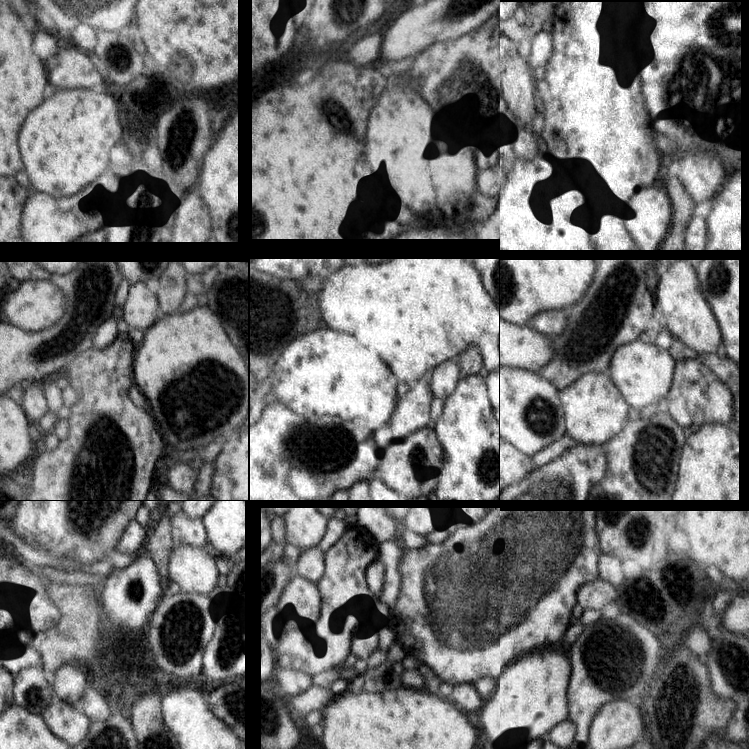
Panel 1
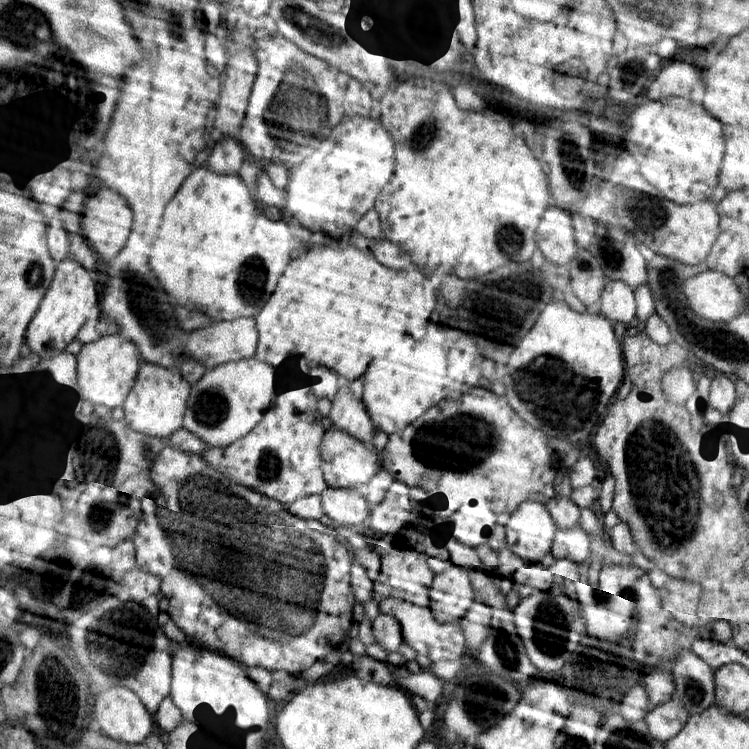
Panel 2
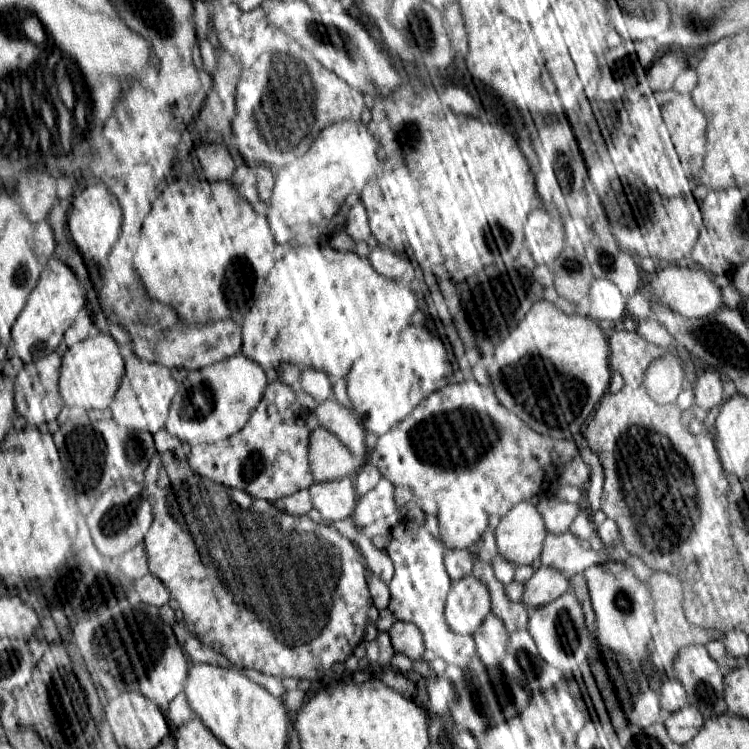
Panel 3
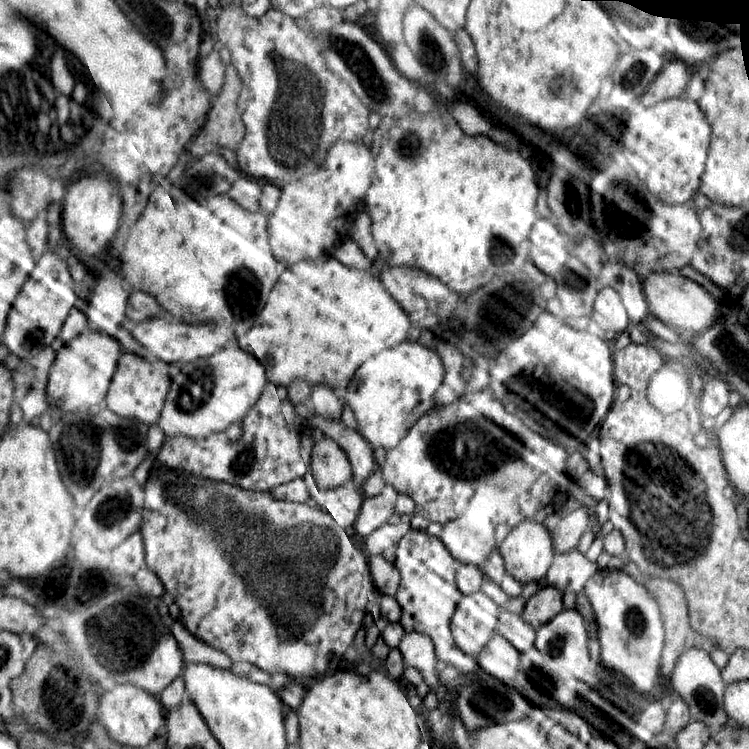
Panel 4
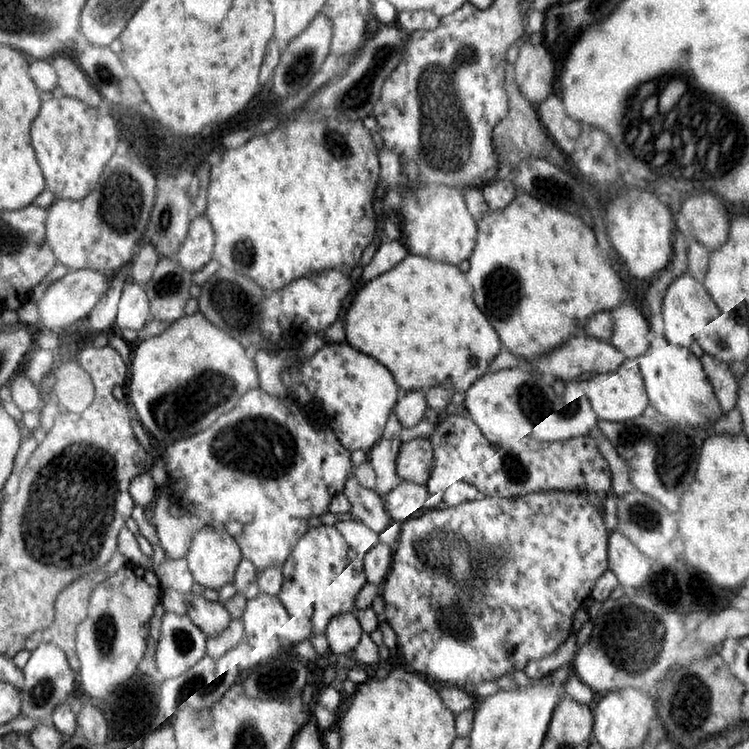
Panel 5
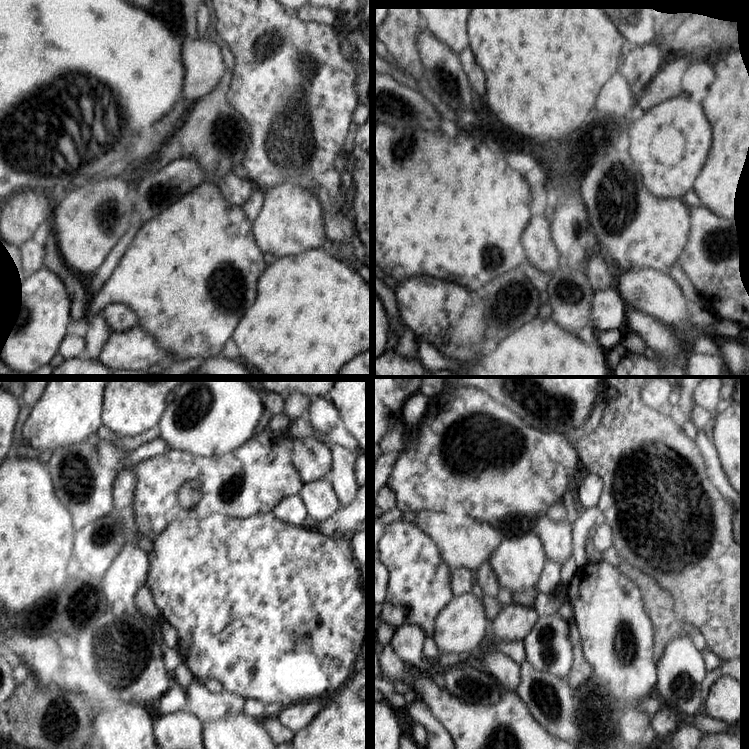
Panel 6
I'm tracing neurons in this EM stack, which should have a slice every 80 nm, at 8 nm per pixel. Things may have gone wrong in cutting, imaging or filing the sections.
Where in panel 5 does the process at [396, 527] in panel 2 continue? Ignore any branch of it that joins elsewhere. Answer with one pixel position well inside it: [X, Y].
[368, 510]

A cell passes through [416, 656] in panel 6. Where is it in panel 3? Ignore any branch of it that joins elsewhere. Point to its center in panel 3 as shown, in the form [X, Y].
[406, 639]

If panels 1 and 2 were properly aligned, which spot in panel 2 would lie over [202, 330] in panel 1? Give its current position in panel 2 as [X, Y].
[557, 321]

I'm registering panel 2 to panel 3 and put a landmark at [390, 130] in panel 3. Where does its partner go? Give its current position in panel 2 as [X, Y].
[403, 133]

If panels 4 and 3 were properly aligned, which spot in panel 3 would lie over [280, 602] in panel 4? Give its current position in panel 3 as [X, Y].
[285, 612]

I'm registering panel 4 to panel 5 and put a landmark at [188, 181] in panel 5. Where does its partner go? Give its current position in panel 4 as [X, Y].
[554, 183]

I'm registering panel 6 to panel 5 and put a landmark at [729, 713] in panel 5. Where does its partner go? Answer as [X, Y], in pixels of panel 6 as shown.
[20, 728]

